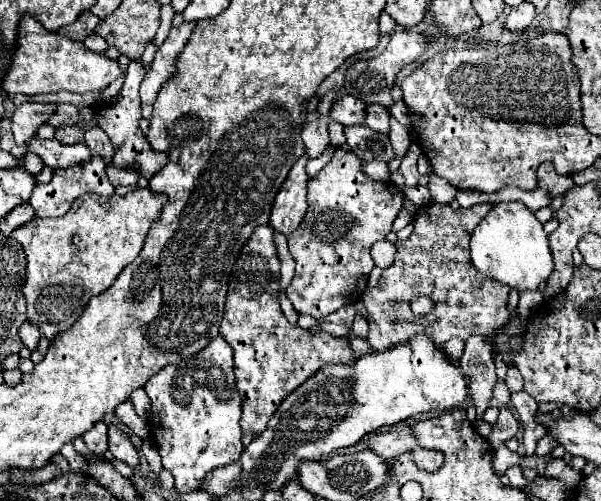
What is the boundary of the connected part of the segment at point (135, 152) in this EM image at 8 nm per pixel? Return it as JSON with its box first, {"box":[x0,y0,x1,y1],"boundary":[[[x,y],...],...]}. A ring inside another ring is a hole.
{"box":[97,59,168,177],"boundary":[[[134,59],[130,61],[128,65],[128,71],[126,71],[126,79],[124,79],[124,85],[120,89],[120,95],[118,99],[104,111],[100,111],[97,115],[97,125],[106,131],[106,135],[110,137],[110,141],[114,143],[114,165],[122,167],[122,169],[136,169],[140,177],[154,177],[168,161],[168,155],[166,151],[154,151],[150,149],[150,143],[146,139],[146,135],[142,133],[140,129],[140,95],[138,95],[138,87],[142,83],[142,77],[146,75],[144,71],[144,63]]]}

